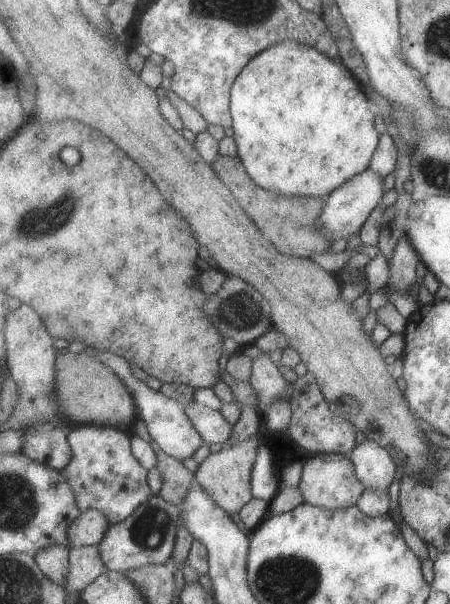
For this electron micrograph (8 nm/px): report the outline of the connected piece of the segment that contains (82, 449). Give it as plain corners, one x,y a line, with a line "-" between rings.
82,425
69,432
74,452
73,461
63,474
77,495
78,507
83,512
102,511
110,525
126,521
138,506
148,503
155,494
149,483
149,470
138,461
131,446
132,438
124,429
110,425

